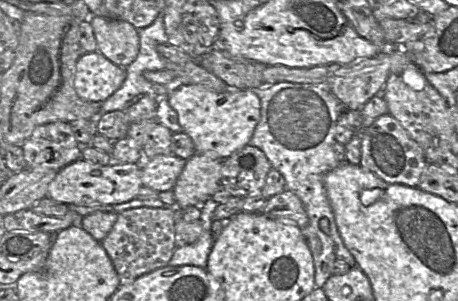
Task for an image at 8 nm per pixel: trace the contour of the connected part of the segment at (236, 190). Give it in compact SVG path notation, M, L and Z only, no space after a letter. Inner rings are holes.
M247 144L222 161L220 183L234 197L261 192L272 165L258 147Z

